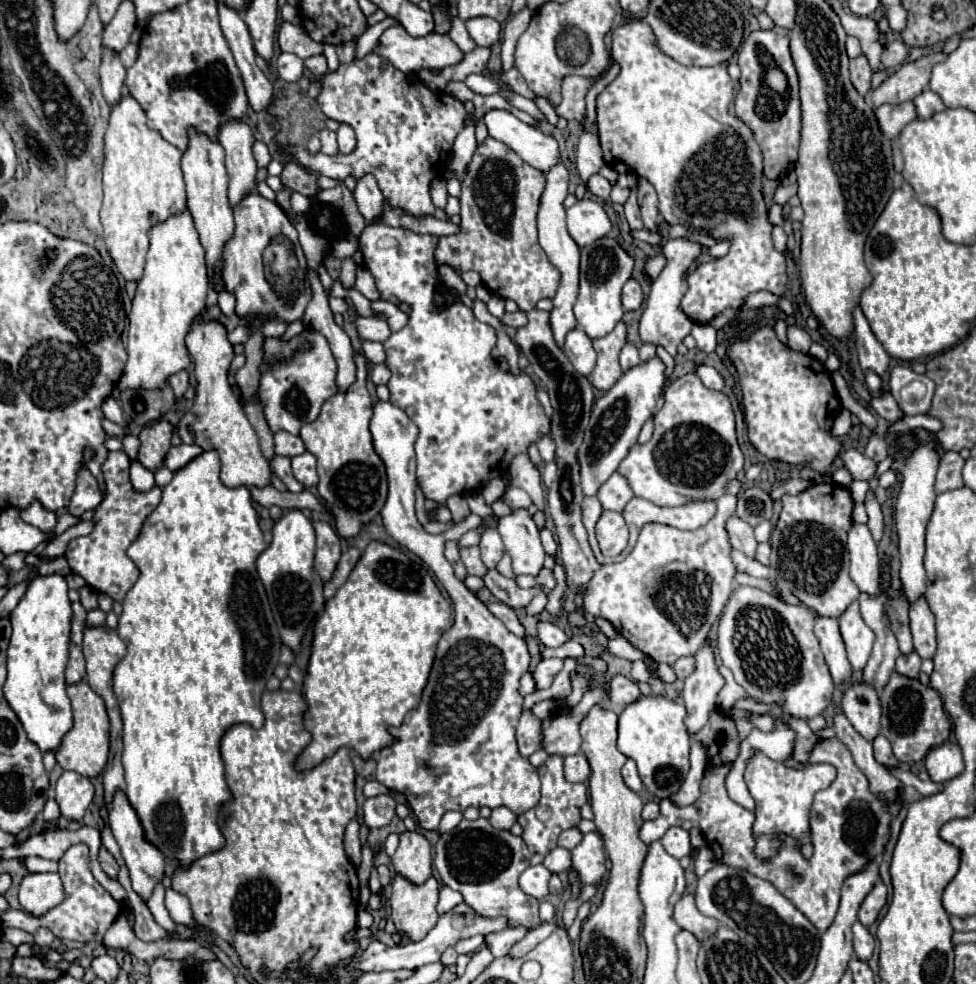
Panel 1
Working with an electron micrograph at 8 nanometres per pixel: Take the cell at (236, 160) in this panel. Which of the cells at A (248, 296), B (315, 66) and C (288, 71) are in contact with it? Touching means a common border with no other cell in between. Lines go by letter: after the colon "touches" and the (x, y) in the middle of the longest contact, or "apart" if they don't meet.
A: touches (242, 198)
B: apart
C: apart

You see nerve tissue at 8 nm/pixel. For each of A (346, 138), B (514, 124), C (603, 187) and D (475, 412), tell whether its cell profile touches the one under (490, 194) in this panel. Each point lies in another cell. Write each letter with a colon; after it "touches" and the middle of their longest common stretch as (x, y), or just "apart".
A: apart
B: touches (516, 153)
C: apart
D: touches (434, 251)

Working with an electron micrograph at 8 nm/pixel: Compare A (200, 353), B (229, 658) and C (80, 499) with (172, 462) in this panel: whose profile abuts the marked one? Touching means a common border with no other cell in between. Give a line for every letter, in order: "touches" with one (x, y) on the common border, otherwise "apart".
A: touches (194, 444)
B: touches (188, 461)
C: apart

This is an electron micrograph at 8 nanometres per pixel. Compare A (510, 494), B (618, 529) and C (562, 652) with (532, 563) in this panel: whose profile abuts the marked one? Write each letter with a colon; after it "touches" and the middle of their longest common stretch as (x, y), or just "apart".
A: touches (518, 507)
B: apart
C: apart

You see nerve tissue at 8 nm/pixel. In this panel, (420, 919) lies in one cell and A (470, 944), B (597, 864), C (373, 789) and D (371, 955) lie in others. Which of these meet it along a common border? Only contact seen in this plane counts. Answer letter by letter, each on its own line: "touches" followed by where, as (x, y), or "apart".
A: apart
B: apart
C: apart
D: touches (427, 932)

